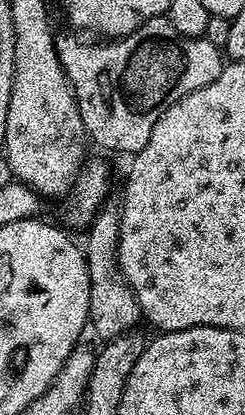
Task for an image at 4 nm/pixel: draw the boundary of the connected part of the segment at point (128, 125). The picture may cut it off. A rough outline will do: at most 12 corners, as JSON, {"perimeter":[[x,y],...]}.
{"perimeter":[[166,16],[59,35],[87,137],[139,152],[223,53]]}

